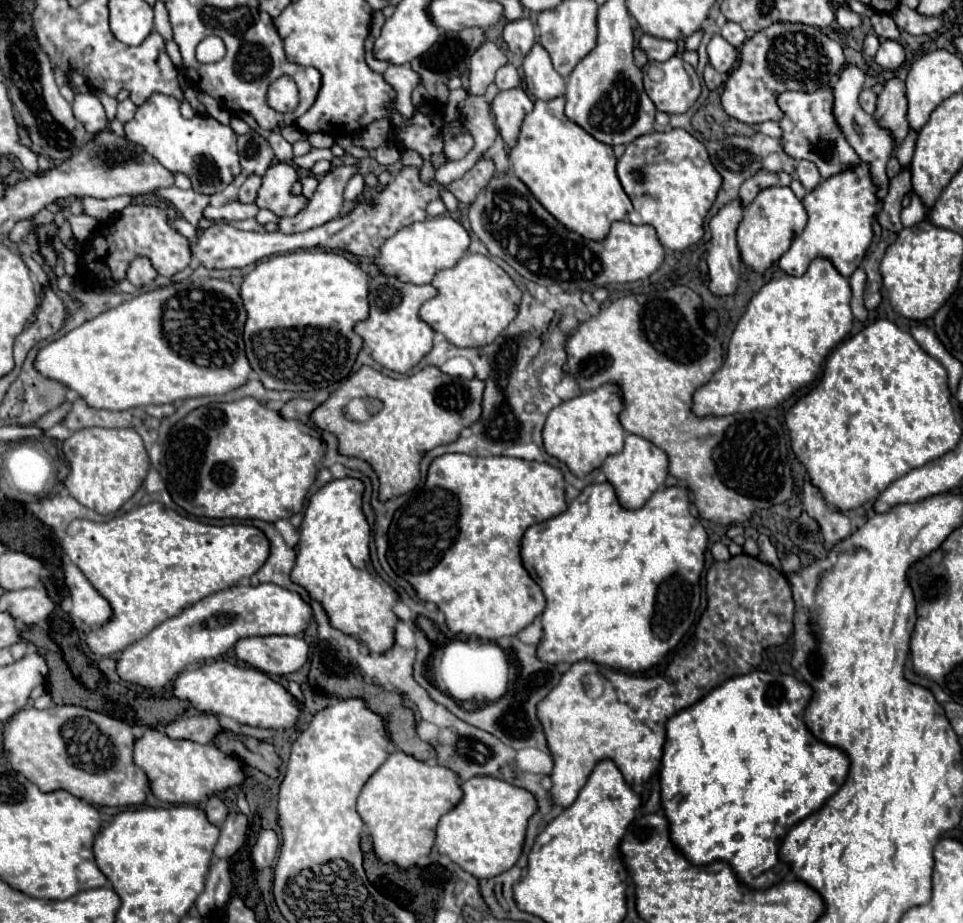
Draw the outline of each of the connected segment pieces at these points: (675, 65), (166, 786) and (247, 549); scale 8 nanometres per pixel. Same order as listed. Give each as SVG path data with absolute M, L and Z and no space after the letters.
M679 56L667 62L647 62L647 66L643 66L643 82L655 108L667 114L687 112L701 94L695 68Z
M145 728L135 740L133 762L147 774L151 792L169 804L193 804L207 800L219 790L245 784L241 762L235 756L221 752L213 744L197 744L191 740L173 740L157 728Z
M159 502L145 504L107 522L73 520L67 528L67 536L61 540L61 546L87 576L87 580L95 586L95 590L103 598L107 598L113 608L113 618L101 630L95 630L87 636L89 648L99 656L113 656L125 650L129 644L147 636L147 632L151 632L155 626L177 616L201 598L231 588L239 584L239 580L251 578L269 556L269 540L255 526L203 524L181 516Z

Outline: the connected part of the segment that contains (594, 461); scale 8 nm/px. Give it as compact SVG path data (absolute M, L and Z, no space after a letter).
M603 384L595 390L583 392L577 398L565 400L555 406L543 428L543 446L549 456L559 458L569 466L575 476L585 476L591 470L599 468L609 454L617 454L623 450L625 430L619 422L619 414L623 412L623 394L617 384Z

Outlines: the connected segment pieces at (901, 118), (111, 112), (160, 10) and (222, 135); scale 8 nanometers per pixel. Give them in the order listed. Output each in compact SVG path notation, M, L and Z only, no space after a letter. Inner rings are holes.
M889 78L883 86L883 92L879 94L879 104L875 110L875 120L893 132L895 146L901 144L901 140L907 136L909 120L907 120L907 94L905 94L905 82L899 78Z
M94 91L94 94L99 98L103 104L106 116L109 121L116 117L118 101L115 97L111 97L104 92Z
M157 2L153 8L155 8L155 30L165 40L173 40L173 30L171 30L171 24L169 24L169 12L167 12L165 4Z
M155 94L143 106L139 106L133 120L125 124L125 136L133 144L145 148L159 164L169 172L185 174L191 180L191 188L199 194L219 194L223 192L235 176L239 176L239 154L237 154L237 134L217 122L213 116L195 114L193 118L183 118L179 112L179 100L173 96Z

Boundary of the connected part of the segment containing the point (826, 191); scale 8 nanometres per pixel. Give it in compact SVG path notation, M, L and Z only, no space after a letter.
M861 162L823 180L815 190L805 194L803 206L809 214L809 222L793 240L791 248L781 256L779 268L785 274L801 276L807 272L811 260L821 256L829 258L833 266L849 278L861 266L863 256L873 242L873 222L883 208L883 200L877 196L877 186L871 176L871 166Z

